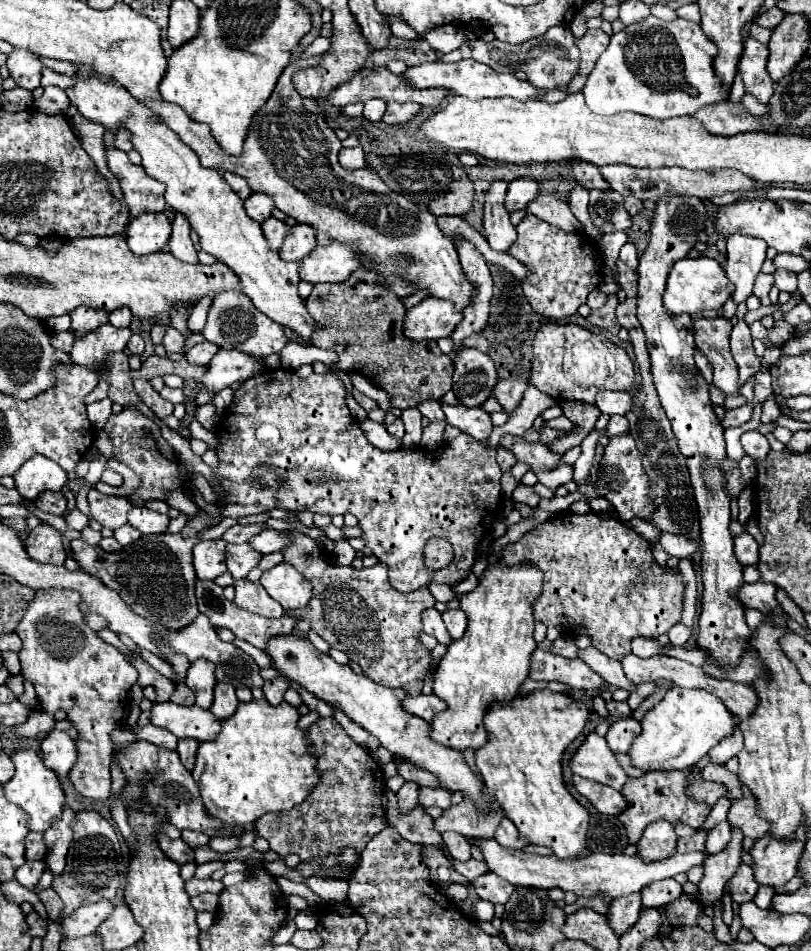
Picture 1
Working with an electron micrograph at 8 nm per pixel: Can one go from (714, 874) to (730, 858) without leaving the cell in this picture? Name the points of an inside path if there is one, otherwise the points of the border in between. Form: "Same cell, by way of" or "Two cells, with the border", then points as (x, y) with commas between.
Same cell, by way of (726, 872)

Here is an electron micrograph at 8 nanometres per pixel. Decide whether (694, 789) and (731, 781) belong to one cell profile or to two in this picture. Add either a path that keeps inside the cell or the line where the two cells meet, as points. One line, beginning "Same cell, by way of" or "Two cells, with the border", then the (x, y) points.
Two cells, with the border (695, 772), (698, 772), (703, 777), (703, 780), (721, 784), (721, 786), (724, 786), (724, 797)

